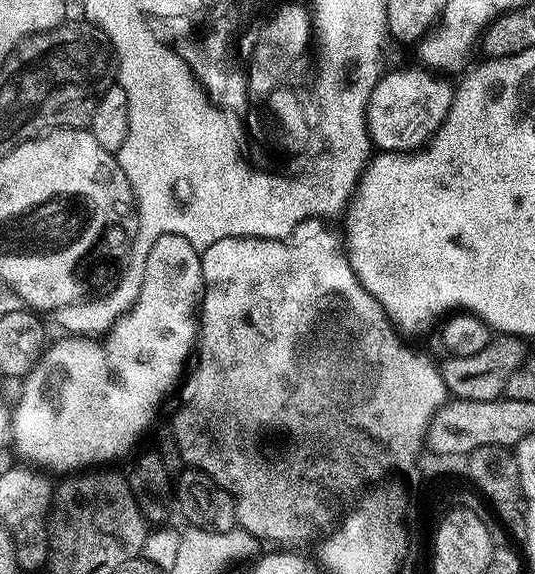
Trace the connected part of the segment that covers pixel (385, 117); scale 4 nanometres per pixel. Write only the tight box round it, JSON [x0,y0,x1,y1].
[369,68,455,154]

